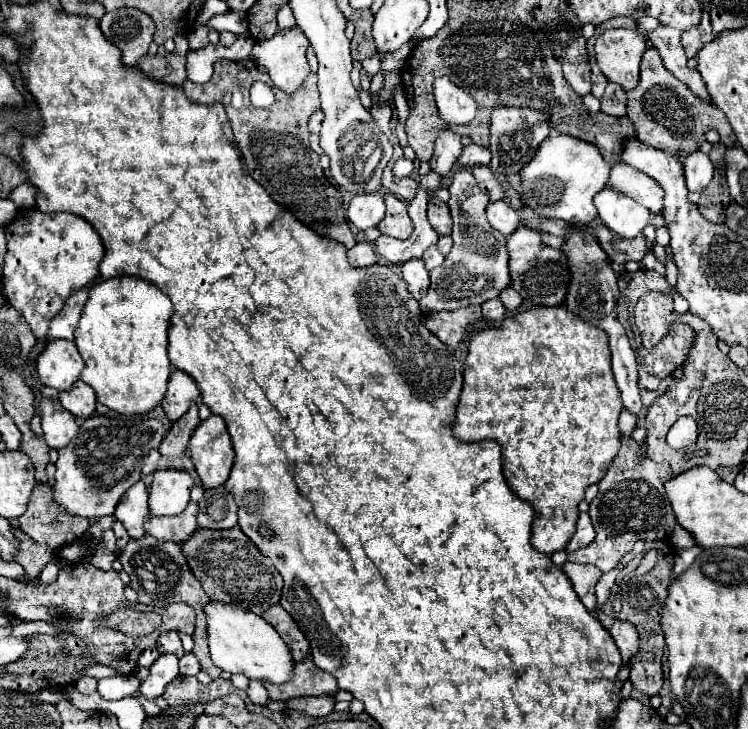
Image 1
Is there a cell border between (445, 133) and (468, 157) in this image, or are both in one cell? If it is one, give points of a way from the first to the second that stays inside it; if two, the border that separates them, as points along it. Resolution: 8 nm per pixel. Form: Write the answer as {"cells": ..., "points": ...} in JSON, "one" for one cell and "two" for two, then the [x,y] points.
{"cells":"two","points":[[455,168],[456,160],[458,159],[458,156],[460,156],[463,146]]}

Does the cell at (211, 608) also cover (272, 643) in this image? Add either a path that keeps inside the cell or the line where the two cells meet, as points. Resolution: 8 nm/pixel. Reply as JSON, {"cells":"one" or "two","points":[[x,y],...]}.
{"cells":"one","points":[[241,629]]}

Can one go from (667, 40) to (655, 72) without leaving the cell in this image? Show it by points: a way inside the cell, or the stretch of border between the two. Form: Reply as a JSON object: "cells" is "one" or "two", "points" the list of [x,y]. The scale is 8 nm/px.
{"cells":"two","points":[[648,42],[658,49],[664,66],[678,80],[686,83],[687,87],[702,98],[703,101],[711,102]]}

